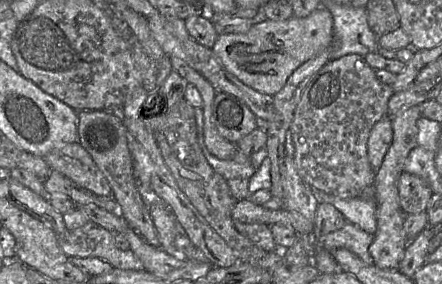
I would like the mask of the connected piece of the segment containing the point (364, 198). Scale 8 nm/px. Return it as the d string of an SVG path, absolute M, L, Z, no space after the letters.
M374 185L366 188L358 198L341 198L337 195L323 192L313 186L311 187L319 203L331 203L345 216L347 222L351 222L373 235L376 233L377 203Z

